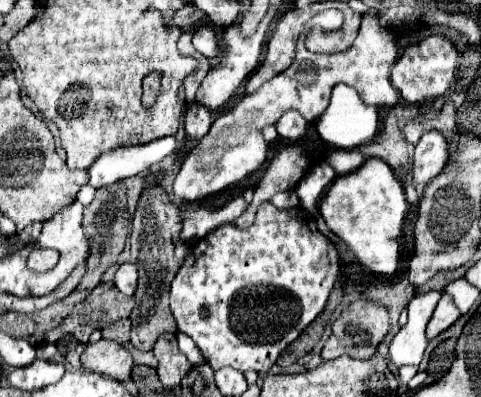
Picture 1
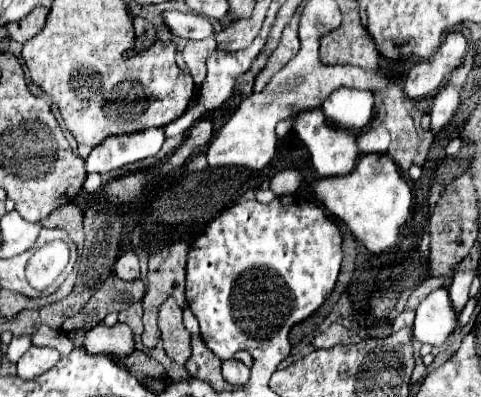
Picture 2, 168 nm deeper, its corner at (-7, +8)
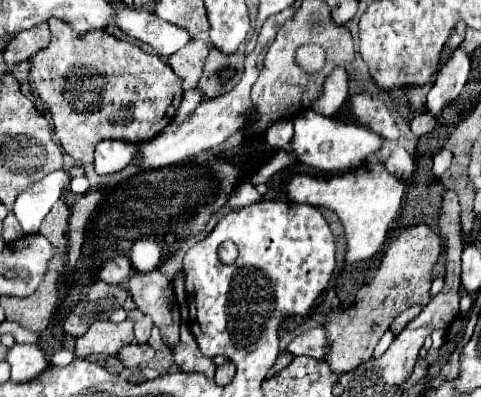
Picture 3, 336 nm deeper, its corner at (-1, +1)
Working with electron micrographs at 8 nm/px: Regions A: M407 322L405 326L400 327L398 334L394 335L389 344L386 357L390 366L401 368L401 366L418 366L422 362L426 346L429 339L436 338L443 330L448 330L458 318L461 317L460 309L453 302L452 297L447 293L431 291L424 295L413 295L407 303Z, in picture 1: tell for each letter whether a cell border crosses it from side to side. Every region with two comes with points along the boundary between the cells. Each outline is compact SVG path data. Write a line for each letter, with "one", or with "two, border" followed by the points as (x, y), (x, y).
A: two, border (441, 293), (426, 327), (426, 335), (429, 338)

